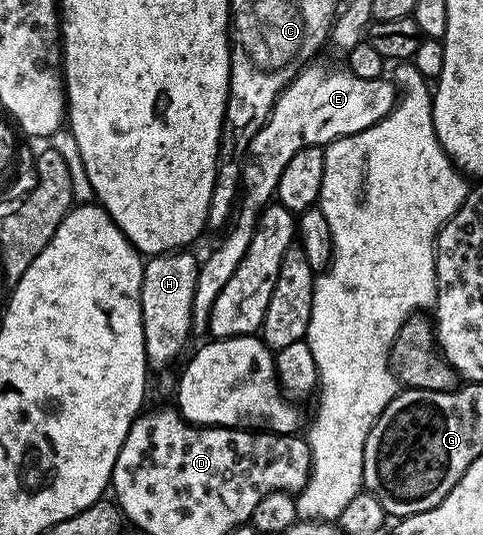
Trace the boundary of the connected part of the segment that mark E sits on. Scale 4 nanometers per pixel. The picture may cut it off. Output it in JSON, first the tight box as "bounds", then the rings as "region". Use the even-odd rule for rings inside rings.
{"bounds":[192,62,396,333],"region":[[[311,62],[305,65],[295,75],[294,79],[290,81],[290,85],[274,100],[274,105],[264,126],[260,126],[258,133],[250,139],[250,145],[247,146],[244,159],[241,161],[240,206],[242,202],[242,209],[239,207],[233,213],[232,222],[227,223],[221,233],[222,241],[211,250],[210,257],[207,260],[203,259],[198,266],[196,290],[192,298],[192,328],[195,333],[207,331],[206,323],[212,310],[212,302],[216,302],[220,290],[224,290],[228,278],[232,278],[232,274],[236,274],[236,266],[240,266],[240,258],[244,258],[244,254],[248,250],[248,242],[252,242],[252,234],[258,216],[277,193],[280,174],[284,170],[284,166],[288,166],[292,154],[296,154],[296,150],[325,146],[334,140],[368,130],[373,124],[383,120],[394,108],[396,95],[394,96],[394,88],[386,81],[386,78],[365,80],[352,74],[345,67],[329,68],[326,64],[318,63]]]}

